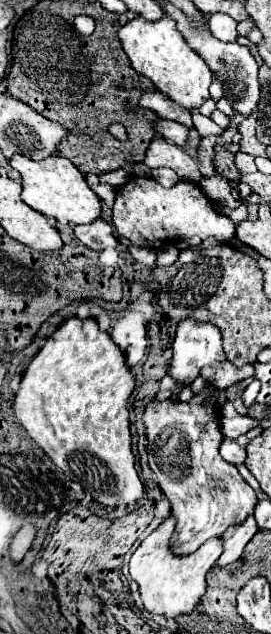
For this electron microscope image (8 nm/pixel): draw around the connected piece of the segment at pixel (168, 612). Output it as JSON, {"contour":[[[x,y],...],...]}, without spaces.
{"contour":[[[169,516],[157,530],[153,530],[141,542],[141,546],[133,552],[129,560],[129,574],[139,584],[145,610],[151,614],[161,614],[165,618],[179,618],[183,614],[191,614],[199,606],[207,590],[205,576],[223,552],[221,540],[213,538],[213,540],[207,540],[197,552],[189,556],[175,556],[169,548],[169,538],[173,528],[175,528],[175,520],[173,516]]]}

